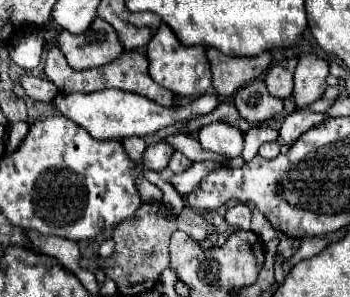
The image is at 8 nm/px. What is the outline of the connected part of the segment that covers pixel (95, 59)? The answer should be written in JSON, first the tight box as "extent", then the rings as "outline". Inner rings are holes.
{"extent":[58,18,124,70],"outline":[[[96,18],[84,36],[74,36],[66,30],[60,30],[58,42],[68,64],[76,70],[104,66],[124,52],[116,30],[102,18]]]}

